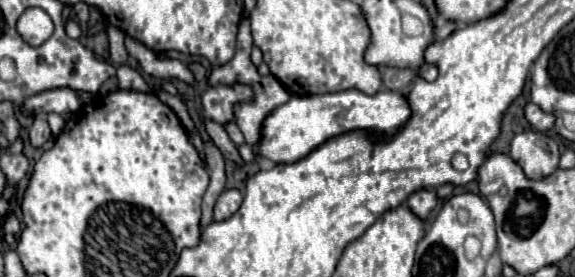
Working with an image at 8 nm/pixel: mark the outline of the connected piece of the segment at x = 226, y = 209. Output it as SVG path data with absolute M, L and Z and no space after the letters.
M225 190L215 204L215 220L221 222L233 216L239 210L241 202L243 202L243 194L239 190Z

